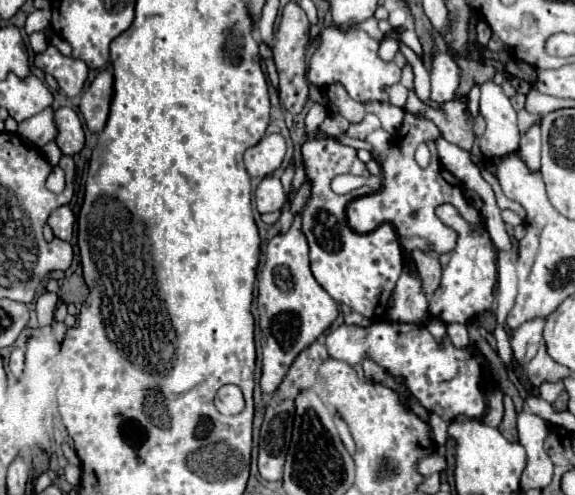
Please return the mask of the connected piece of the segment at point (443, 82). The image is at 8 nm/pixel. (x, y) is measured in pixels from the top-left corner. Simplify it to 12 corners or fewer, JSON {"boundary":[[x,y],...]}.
{"boundary":[[437,54],[431,70],[431,99],[458,99],[459,68]]}

